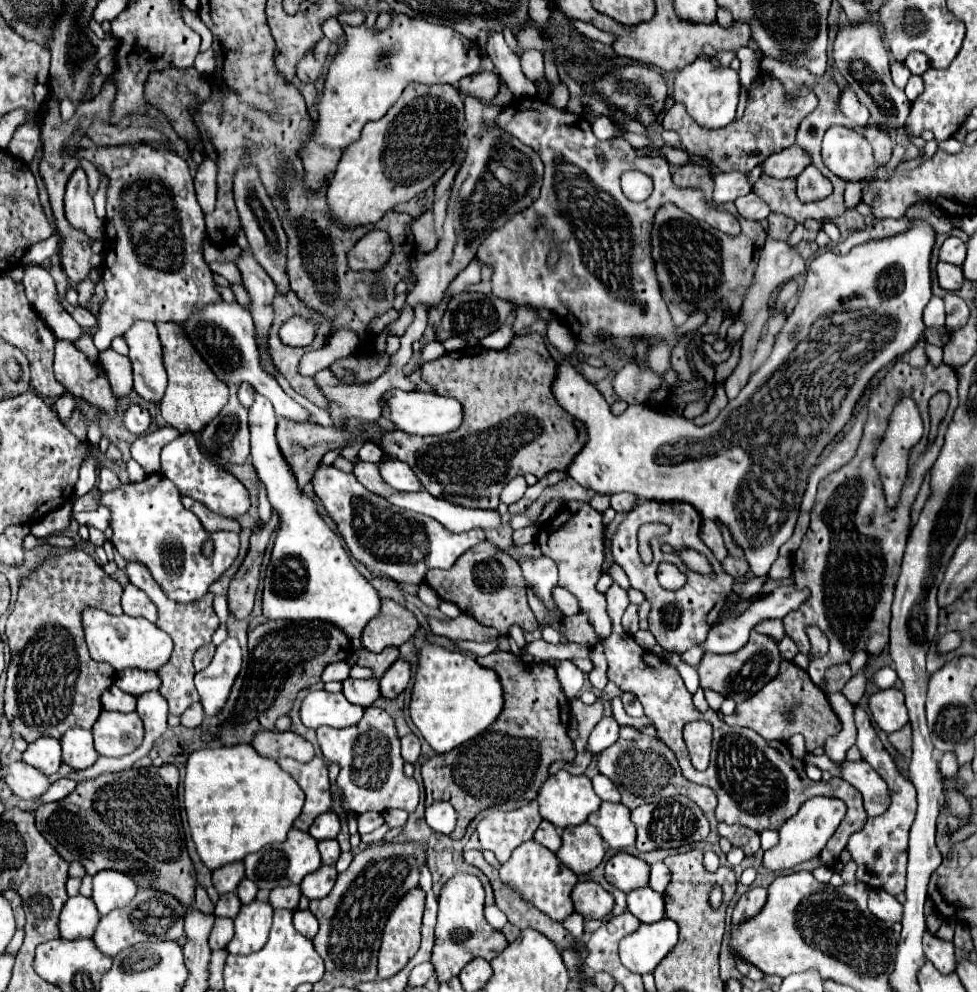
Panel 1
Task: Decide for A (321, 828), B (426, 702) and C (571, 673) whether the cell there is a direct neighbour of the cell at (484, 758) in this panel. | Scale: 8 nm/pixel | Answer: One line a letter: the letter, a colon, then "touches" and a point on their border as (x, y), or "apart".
A: apart
B: touches (503, 703)
C: touches (560, 683)

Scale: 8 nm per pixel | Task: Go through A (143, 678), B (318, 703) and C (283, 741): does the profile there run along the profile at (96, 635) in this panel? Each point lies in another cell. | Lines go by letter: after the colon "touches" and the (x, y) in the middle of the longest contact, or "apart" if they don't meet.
A: touches (136, 668)
B: apart
C: apart

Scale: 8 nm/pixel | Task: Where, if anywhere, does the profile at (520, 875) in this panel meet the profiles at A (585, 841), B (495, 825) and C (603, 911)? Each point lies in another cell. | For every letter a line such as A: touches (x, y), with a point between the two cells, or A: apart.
A: touches (565, 865)
B: touches (515, 848)
C: touches (571, 897)

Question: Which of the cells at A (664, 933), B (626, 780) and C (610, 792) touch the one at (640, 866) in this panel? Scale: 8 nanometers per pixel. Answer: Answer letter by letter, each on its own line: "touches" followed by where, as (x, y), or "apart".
A: apart
B: apart
C: apart

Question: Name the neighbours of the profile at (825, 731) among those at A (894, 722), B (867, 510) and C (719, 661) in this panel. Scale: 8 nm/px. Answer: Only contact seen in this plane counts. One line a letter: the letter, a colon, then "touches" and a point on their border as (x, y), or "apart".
A: apart
B: touches (811, 679)
C: touches (763, 685)

